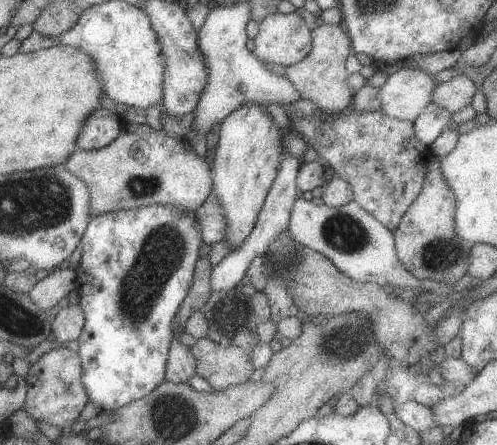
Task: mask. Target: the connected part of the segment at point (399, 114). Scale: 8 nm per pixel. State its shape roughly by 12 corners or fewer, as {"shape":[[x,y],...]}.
{"shape":[[409,66],[378,90],[386,116],[412,124],[437,83]]}

